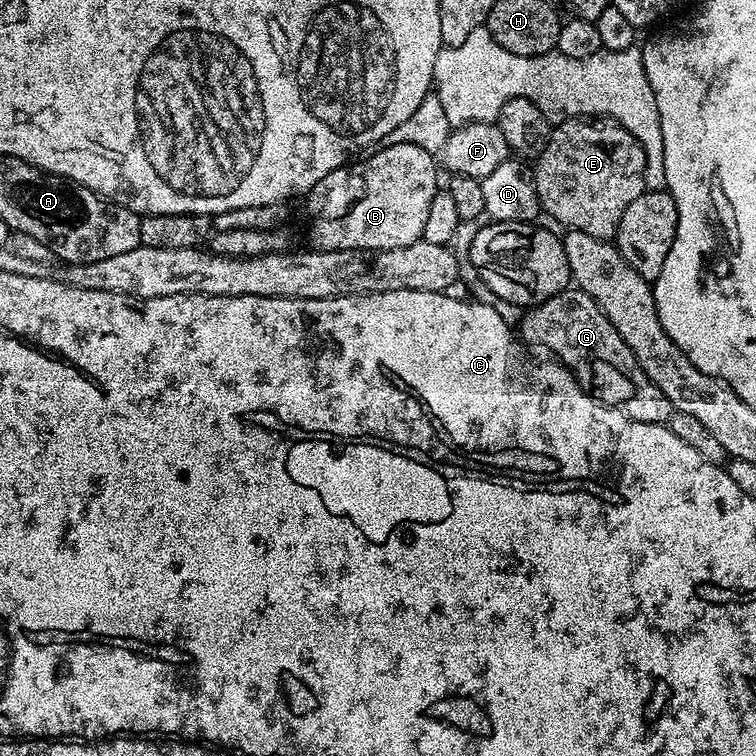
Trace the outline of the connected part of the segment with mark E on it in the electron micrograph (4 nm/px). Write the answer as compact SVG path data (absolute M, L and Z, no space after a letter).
M564 118L559 121L560 125L551 129L548 145L540 151L539 156L534 160L534 179L536 181L536 189L538 190L538 198L540 199L541 209L545 213L549 212L554 219L560 224L565 224L565 229L573 232L581 232L582 234L590 234L599 240L611 241L615 237L618 226L622 222L622 214L626 210L626 206L630 206L630 202L634 202L634 198L638 198L646 190L644 182L644 167L646 166L646 158L644 151L640 149L636 139L615 122L593 122L588 118Z

